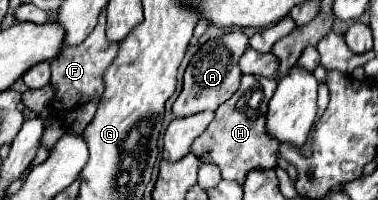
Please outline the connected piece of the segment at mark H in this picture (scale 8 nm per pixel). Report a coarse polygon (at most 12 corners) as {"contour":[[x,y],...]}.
{"contour":[[242,76],[192,154],[244,184],[276,168],[266,102],[276,78]]}

